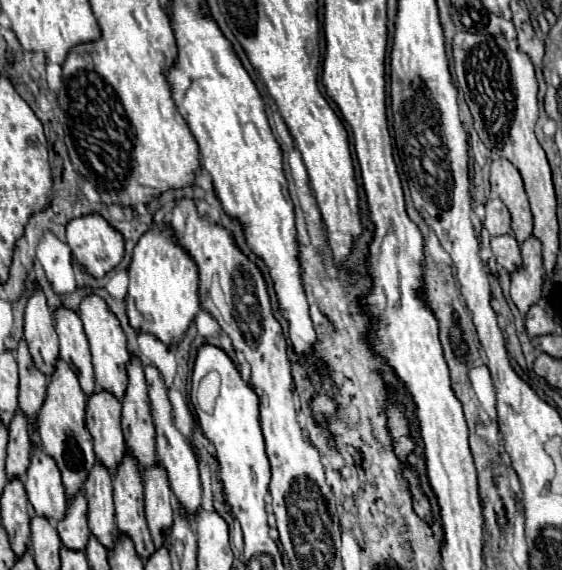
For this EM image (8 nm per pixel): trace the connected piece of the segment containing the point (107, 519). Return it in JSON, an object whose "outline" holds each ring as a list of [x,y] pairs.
{"outline":[[[101,462],[93,464],[85,480],[85,496],[89,502],[89,530],[101,540],[101,544],[105,544],[105,548],[109,548],[115,532],[113,476]]]}

